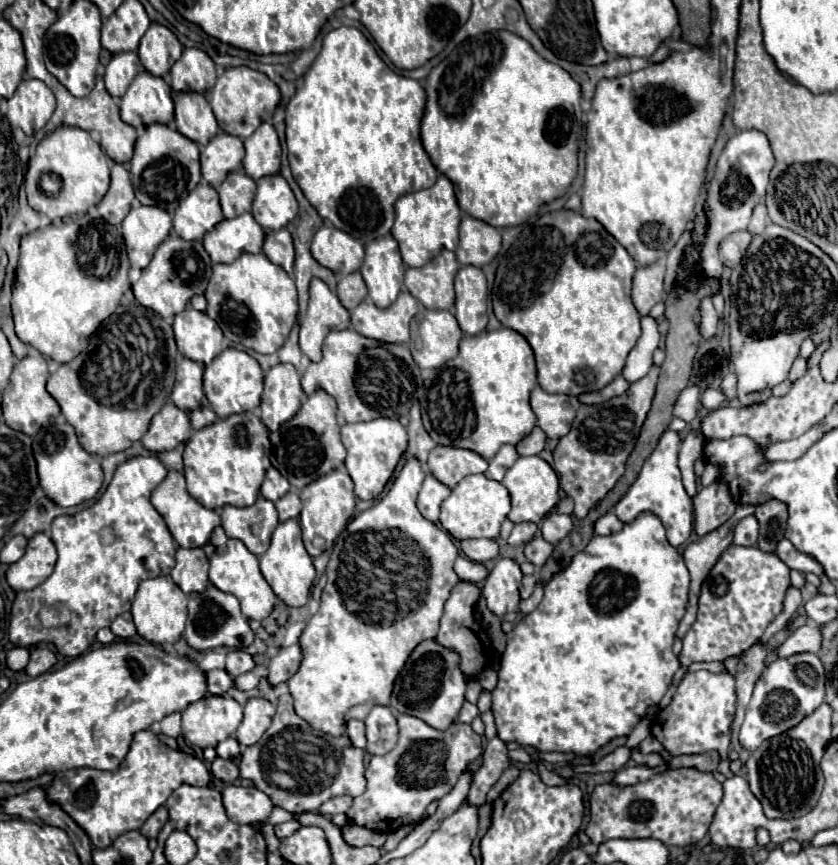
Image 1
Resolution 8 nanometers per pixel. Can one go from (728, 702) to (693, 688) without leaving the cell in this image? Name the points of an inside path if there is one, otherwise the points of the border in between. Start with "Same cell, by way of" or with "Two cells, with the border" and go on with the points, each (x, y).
Same cell, by way of (729, 697), (699, 704)

